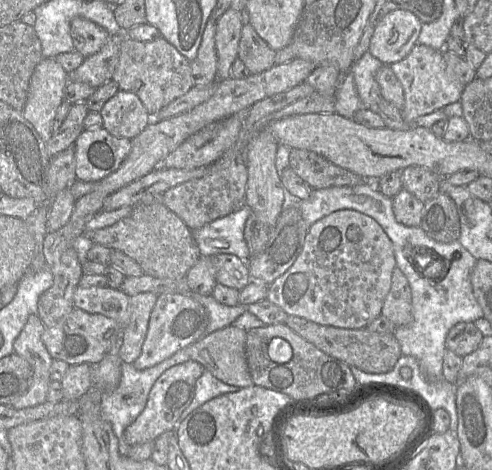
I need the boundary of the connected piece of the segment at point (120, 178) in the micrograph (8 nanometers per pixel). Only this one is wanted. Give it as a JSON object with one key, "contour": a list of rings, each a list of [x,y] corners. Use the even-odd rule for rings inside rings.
{"contour":[[[294,58],[288,63],[274,65],[268,70],[259,74],[251,74],[243,79],[229,77],[217,80],[216,91],[206,102],[169,119],[159,120],[154,117],[139,135],[131,139],[130,153],[116,171],[97,182],[75,181],[69,187],[71,194],[76,200],[91,192],[102,193],[106,196],[113,194],[158,168],[161,162],[190,136],[239,111],[247,111],[259,100],[285,92],[299,85],[306,80],[315,66],[307,60]]]}

